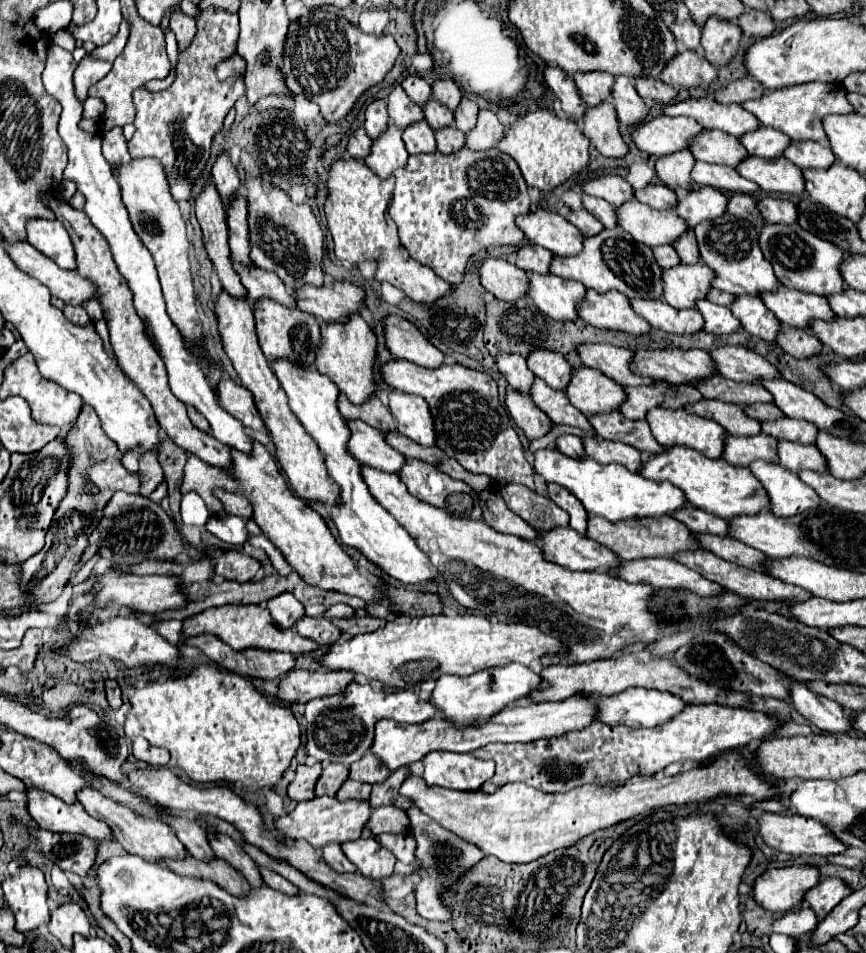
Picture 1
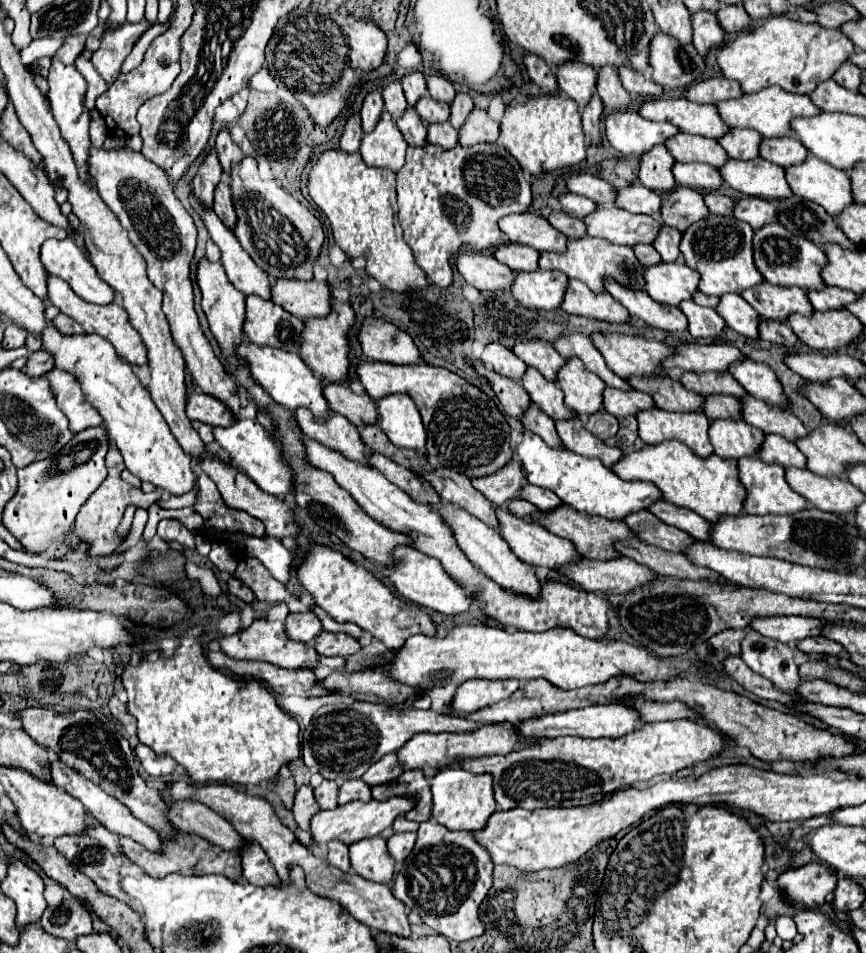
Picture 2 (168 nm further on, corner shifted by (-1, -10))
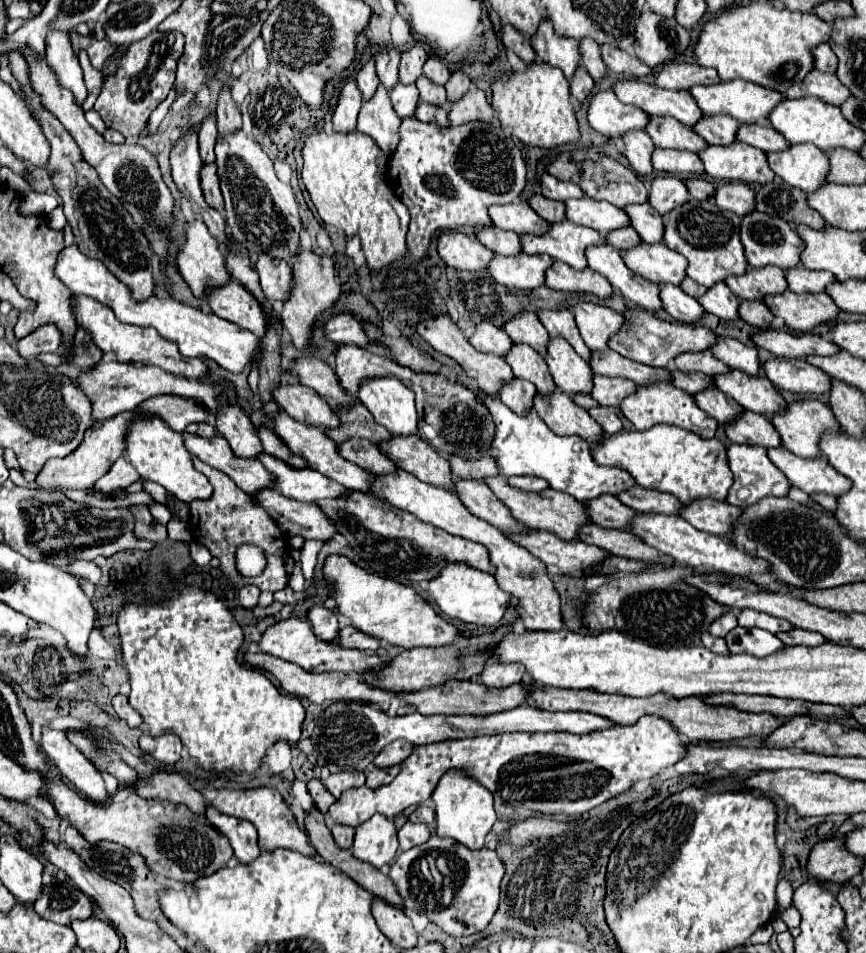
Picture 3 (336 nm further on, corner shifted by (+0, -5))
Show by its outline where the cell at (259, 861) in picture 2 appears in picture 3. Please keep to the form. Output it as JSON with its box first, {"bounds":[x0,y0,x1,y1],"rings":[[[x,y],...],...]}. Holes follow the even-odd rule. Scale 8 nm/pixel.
{"bounds":[205,804,261,864],"rings":[[[207,804],[207,808],[205,808],[205,816],[219,832],[223,832],[229,838],[231,848],[233,848],[235,856],[239,858],[239,862],[249,864],[261,854],[261,850],[257,846],[255,826],[251,826],[251,822],[223,814],[217,808],[213,808],[211,804]]]}

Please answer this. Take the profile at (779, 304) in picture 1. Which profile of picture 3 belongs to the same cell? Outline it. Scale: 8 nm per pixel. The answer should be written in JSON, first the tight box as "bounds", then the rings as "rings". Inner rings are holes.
{"bounds":[725,266,787,300],"rings":[[[775,266],[747,268],[747,274],[725,278],[725,284],[743,300],[761,300],[765,294],[781,294],[787,290],[785,272]]]}

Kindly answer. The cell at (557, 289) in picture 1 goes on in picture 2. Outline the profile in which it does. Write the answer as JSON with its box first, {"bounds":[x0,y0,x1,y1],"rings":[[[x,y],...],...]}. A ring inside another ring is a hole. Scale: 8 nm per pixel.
{"bounds":[512,271,568,311],"rings":[[[532,271],[516,273],[512,295],[514,299],[536,311],[556,311],[564,301],[568,277],[562,271]]]}

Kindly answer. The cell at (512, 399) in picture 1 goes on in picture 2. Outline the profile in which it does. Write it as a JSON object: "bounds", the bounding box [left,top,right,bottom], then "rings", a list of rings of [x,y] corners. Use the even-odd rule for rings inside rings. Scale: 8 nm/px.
{"bounds":[474,361,530,421],"rings":[[[474,361],[474,367],[476,367],[476,371],[480,375],[484,375],[488,379],[488,383],[492,385],[496,397],[500,399],[506,415],[510,415],[510,417],[514,417],[514,419],[520,421],[520,415],[524,415],[524,411],[528,411],[528,407],[530,407],[530,397],[524,391],[524,387],[518,385],[516,381],[504,377],[504,375],[494,373],[492,369],[484,367],[478,361]]]}

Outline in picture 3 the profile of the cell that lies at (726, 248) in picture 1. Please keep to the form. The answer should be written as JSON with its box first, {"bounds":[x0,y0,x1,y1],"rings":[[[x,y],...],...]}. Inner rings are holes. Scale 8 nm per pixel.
{"bounds":[663,198,747,288],"rings":[[[689,198],[683,206],[677,206],[675,210],[671,210],[671,214],[665,214],[663,224],[665,224],[663,234],[665,246],[683,254],[689,260],[687,276],[697,284],[709,288],[721,282],[725,276],[743,274],[747,270],[743,244],[739,240],[741,218],[735,212],[719,208],[711,198],[709,200]]]}

